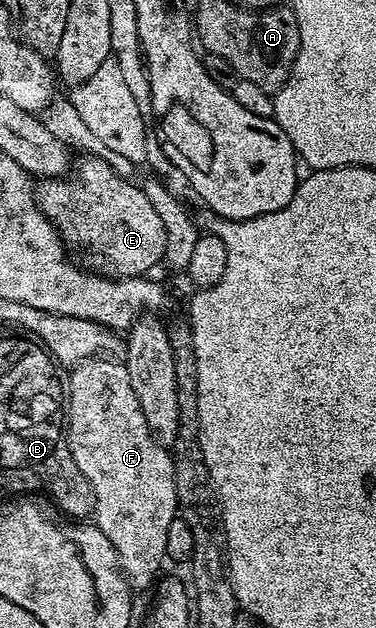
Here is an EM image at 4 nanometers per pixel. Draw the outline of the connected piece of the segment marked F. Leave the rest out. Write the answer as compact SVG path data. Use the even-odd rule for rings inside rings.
M81 360L71 372L72 377L69 375L66 380L68 449L78 470L82 470L94 490L94 523L106 538L110 538L110 546L114 546L129 585L136 590L148 583L149 587L161 571L160 563L165 563L166 534L170 531L170 522L178 516L173 453L153 436L146 414L142 414L142 406L138 406L134 386L130 386L130 374L126 374L126 366L121 361Z

